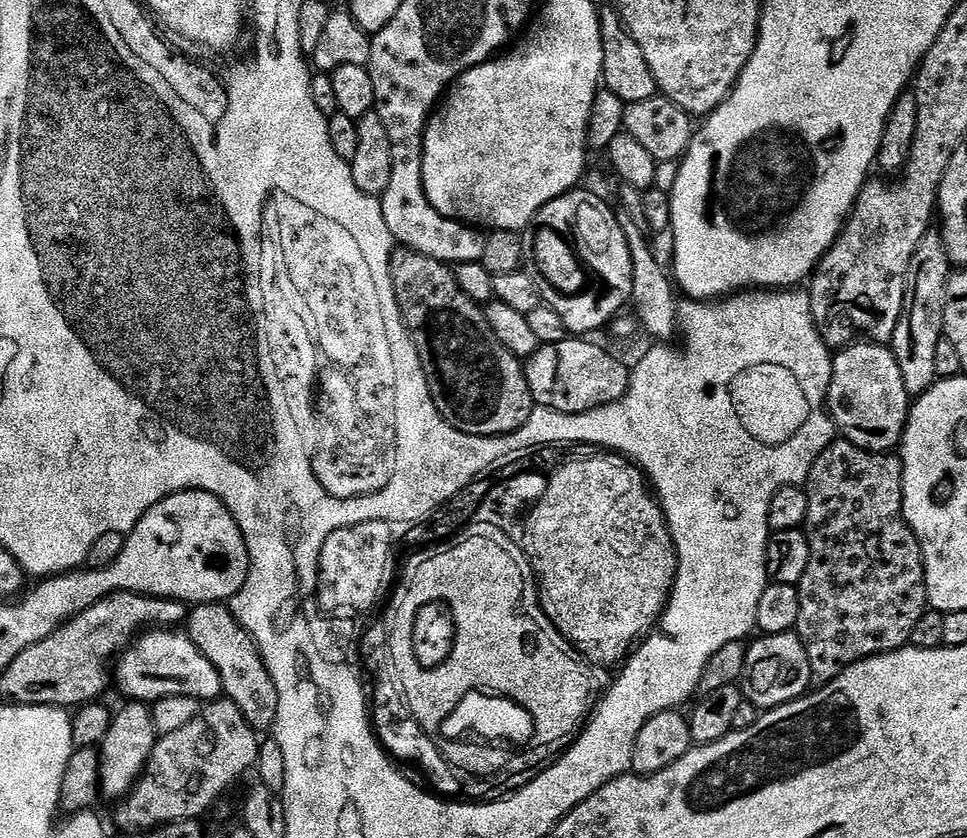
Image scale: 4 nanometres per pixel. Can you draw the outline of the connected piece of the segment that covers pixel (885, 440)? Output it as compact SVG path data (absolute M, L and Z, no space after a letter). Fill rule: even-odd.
M853 342L847 348L839 349L832 358L832 377L826 407L839 435L854 446L867 452L891 453L899 449L900 441L904 438L904 427L908 425L910 397L906 382L902 382L902 370L898 370L896 355L892 353L891 347L880 342Z

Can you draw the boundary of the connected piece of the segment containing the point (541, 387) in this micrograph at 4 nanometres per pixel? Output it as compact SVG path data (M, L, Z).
M569 338L553 344L542 344L539 350L528 357L524 364L526 382L530 386L533 401L539 407L553 408L566 414L589 412L601 408L603 404L622 398L628 389L629 365L624 365L612 352L607 352L600 344L591 344L588 338Z

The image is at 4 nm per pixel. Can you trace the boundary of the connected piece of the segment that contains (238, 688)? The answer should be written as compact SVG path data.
M227 603L194 604L188 608L186 634L210 662L218 670L218 678L222 678L222 693L238 710L242 710L242 718L250 722L257 734L268 734L276 727L278 718L278 690L274 686L274 678L270 678L270 670L266 670L266 662L254 642L254 638L234 618L231 607Z

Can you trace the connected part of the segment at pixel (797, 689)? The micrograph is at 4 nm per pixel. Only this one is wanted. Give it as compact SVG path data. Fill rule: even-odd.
M795 631L773 636L761 635L759 639L753 639L748 644L746 670L742 681L745 701L753 703L759 710L767 710L805 695L813 683L810 658L806 654L806 646L802 646Z

